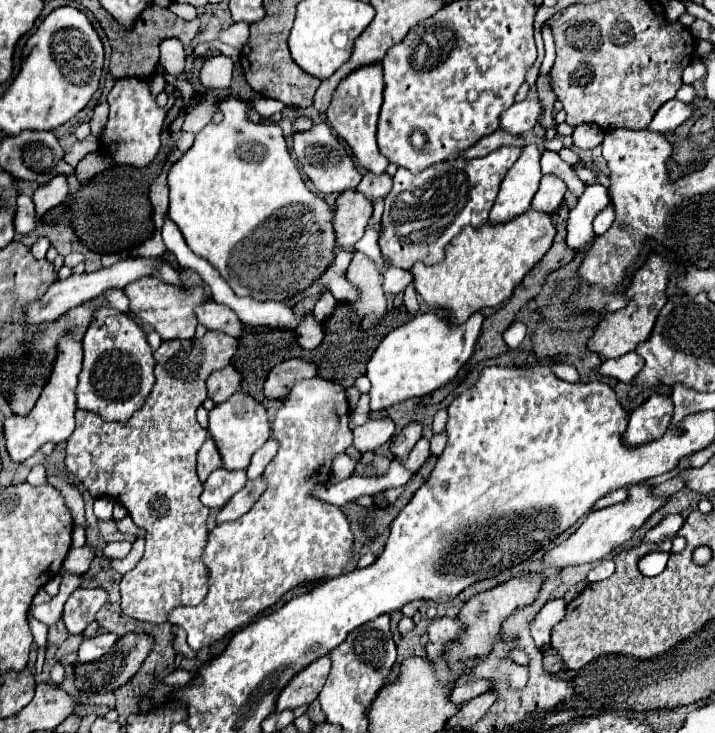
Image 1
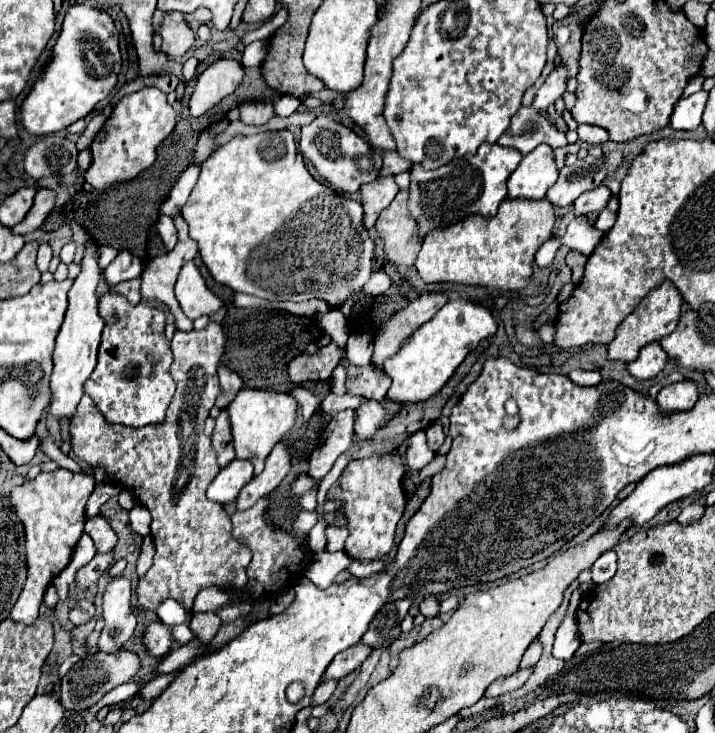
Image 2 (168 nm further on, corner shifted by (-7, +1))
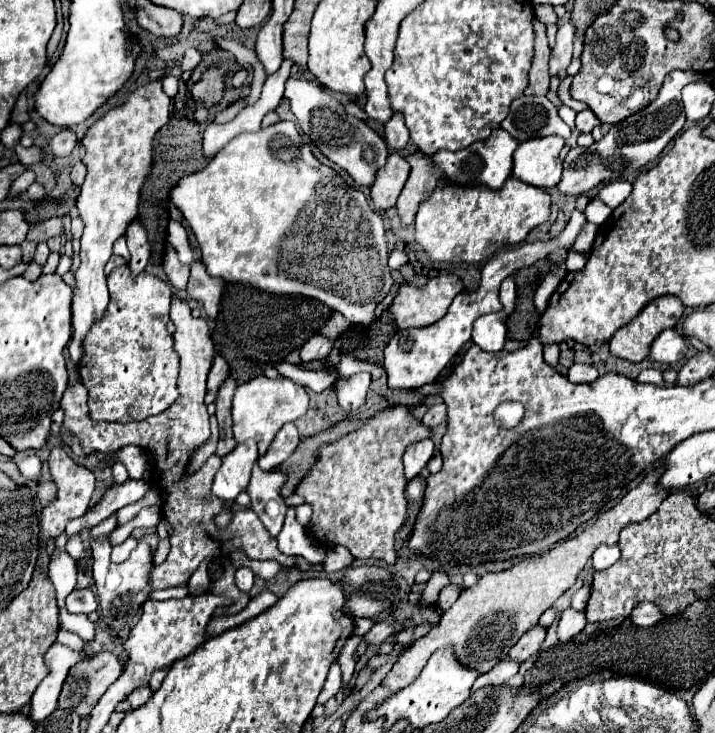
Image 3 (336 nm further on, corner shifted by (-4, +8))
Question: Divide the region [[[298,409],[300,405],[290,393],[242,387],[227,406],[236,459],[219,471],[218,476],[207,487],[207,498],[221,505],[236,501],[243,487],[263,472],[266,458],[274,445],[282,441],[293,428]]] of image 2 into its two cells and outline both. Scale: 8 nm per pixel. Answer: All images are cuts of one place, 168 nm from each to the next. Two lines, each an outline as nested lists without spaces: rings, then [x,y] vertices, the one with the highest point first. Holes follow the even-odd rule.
[[[244,387],[227,406],[236,459],[249,460],[253,463],[254,477],[265,469],[266,458],[274,445],[282,441],[287,432],[293,428],[298,409],[300,405],[290,393]]]
[[[233,459],[207,487],[207,498],[221,505],[236,501],[243,487],[253,478],[253,463],[249,460]]]

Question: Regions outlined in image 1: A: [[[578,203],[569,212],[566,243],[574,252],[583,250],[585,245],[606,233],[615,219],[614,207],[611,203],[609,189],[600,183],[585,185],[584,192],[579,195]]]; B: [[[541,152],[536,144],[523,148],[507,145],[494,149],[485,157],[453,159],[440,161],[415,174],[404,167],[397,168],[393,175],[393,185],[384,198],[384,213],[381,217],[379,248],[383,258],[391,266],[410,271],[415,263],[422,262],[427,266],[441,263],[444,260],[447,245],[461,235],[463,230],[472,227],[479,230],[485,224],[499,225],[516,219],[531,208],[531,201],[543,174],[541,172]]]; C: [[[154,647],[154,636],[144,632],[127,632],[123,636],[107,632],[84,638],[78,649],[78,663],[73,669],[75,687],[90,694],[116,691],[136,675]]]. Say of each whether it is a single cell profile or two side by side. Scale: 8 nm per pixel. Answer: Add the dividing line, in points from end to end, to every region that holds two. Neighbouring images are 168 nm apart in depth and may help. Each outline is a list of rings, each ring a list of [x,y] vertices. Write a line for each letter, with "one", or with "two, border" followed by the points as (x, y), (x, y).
A: two, border (610, 202), (591, 220), (592, 230), (595, 235)
B: two, border (522, 148), (521, 153), (499, 184), (495, 199), (488, 211), (487, 223)
C: two, border (119, 636), (109, 650), (96, 660), (78, 663)

